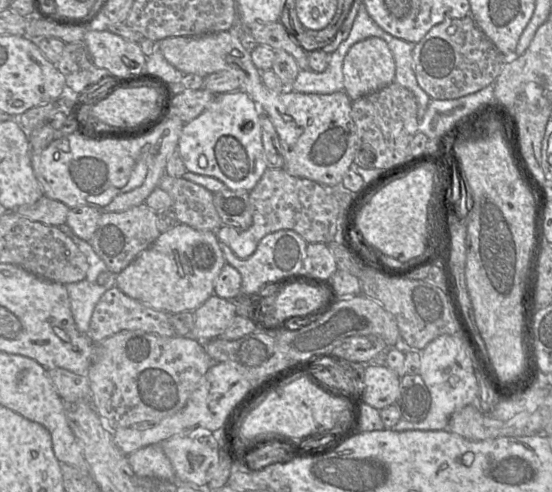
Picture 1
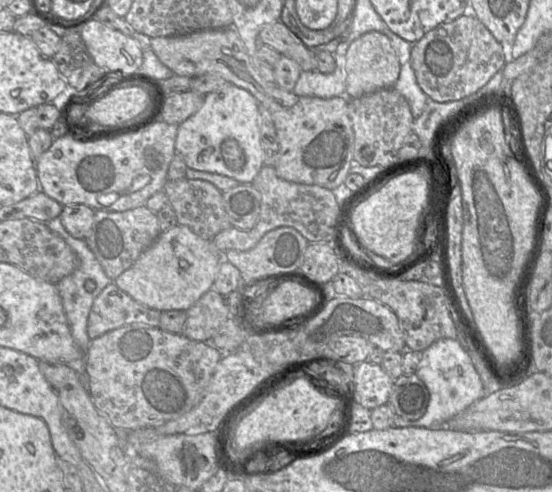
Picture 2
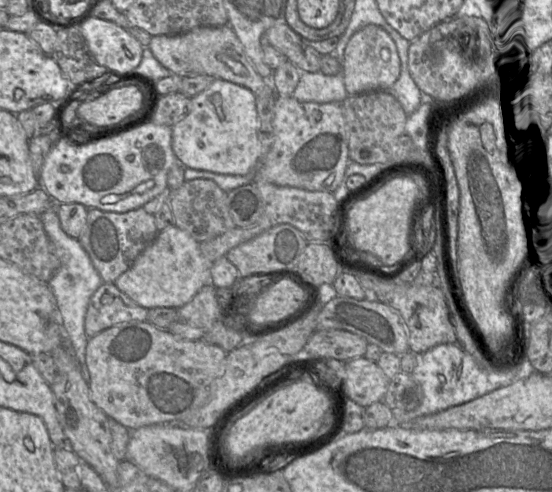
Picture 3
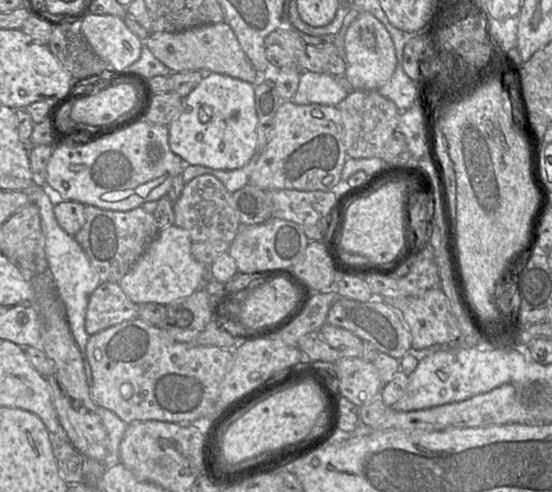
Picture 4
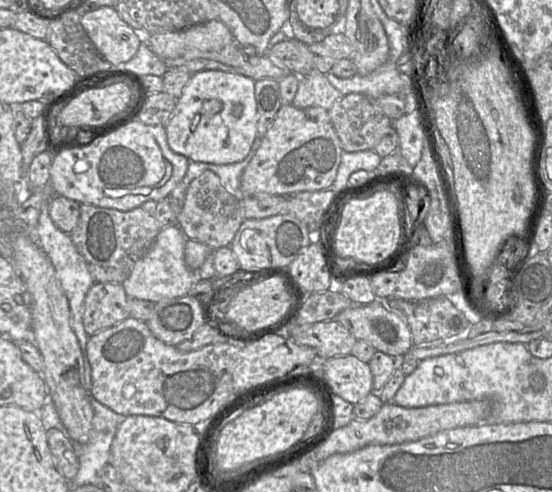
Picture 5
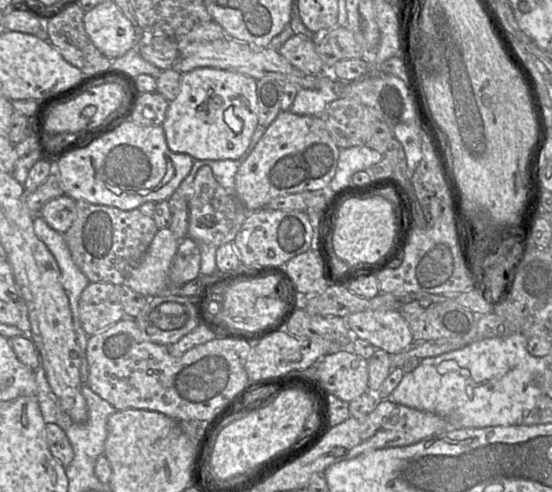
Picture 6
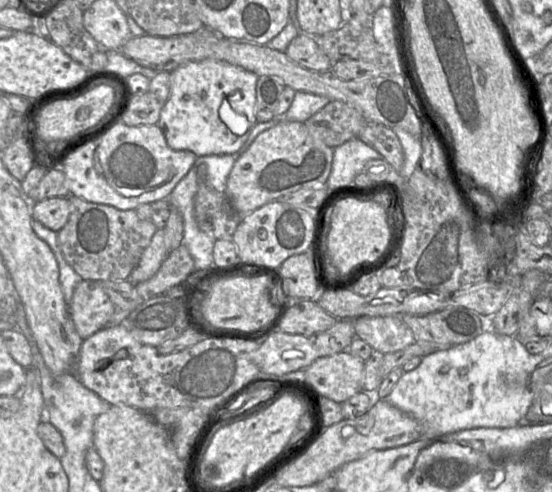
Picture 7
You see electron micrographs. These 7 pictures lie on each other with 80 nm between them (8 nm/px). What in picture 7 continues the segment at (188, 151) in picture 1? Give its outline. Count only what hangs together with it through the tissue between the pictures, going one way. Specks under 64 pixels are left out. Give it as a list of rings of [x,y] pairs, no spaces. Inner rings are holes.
[[[192,61],[170,72],[170,95],[157,126],[172,150],[190,150],[196,156],[233,154],[247,140],[256,120],[258,76],[223,61]]]

